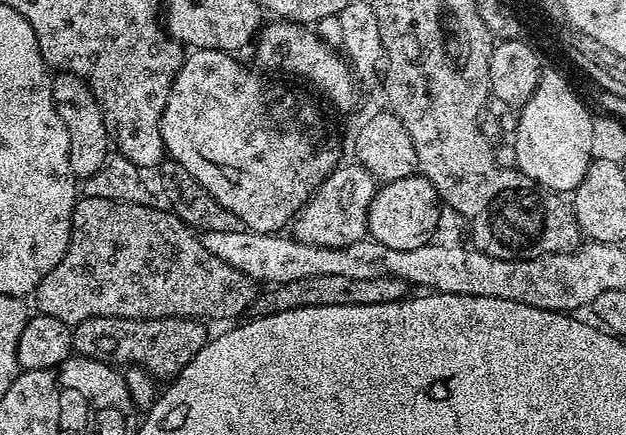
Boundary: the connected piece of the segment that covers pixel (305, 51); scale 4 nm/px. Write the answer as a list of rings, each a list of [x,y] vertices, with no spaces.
[[[288,21],[269,22],[262,26],[255,40],[257,59],[262,63],[260,66],[262,68],[270,67],[273,71],[286,71],[289,75],[298,75],[299,78],[306,79],[310,83],[308,86],[318,96],[326,95],[339,110],[351,110],[357,103],[359,83],[350,64],[338,52],[337,56],[323,40],[317,39],[316,33],[313,32],[316,30],[310,29],[306,24]]]

